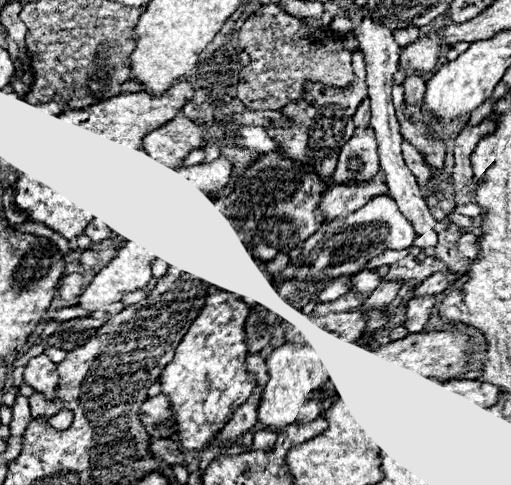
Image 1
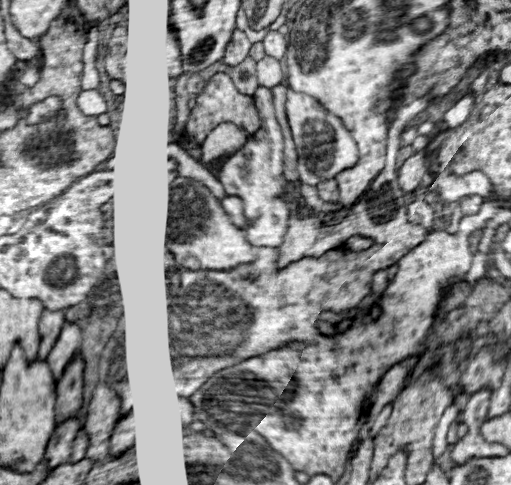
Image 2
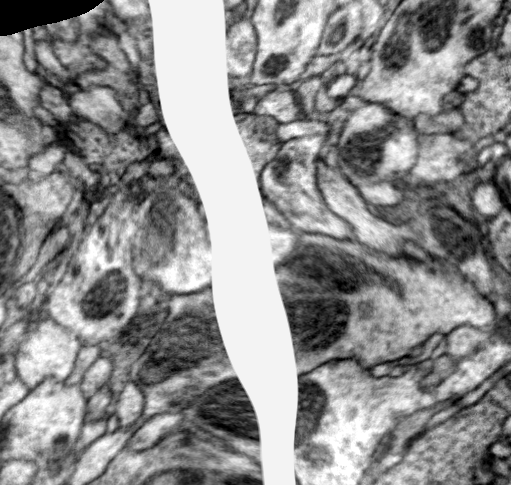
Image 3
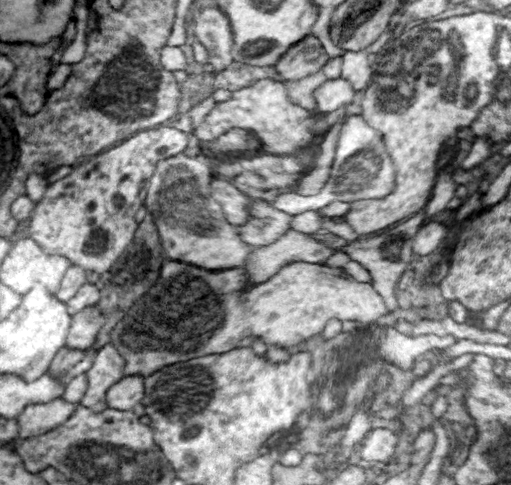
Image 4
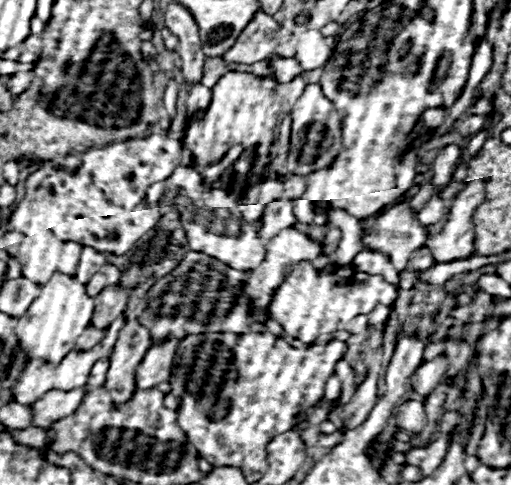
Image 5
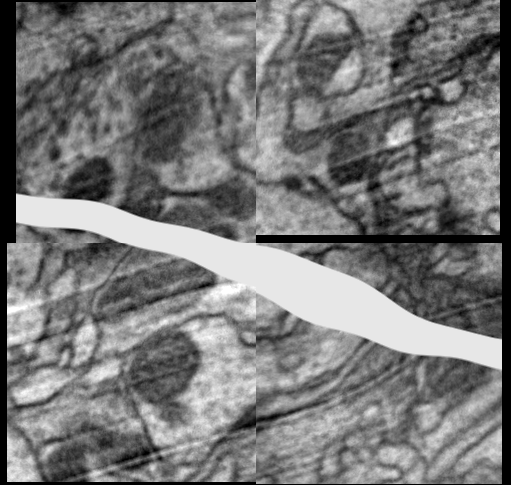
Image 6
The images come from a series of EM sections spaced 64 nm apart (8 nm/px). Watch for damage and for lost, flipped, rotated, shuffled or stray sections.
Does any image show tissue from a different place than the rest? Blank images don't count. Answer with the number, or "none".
1

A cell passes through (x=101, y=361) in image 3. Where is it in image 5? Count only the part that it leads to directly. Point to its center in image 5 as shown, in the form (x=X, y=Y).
(x=110, y=275)

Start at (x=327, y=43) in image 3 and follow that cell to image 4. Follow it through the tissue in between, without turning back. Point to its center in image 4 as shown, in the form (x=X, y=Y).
(x=358, y=23)

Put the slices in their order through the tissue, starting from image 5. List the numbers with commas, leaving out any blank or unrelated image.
5, 4, 2, 6, 3

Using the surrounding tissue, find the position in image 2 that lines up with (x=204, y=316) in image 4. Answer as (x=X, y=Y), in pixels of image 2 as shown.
(x=229, y=319)

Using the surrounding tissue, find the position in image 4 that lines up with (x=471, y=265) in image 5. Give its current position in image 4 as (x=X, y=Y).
(x=441, y=306)

